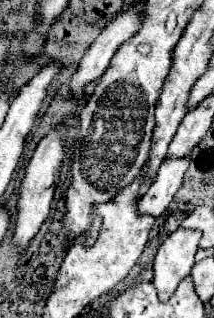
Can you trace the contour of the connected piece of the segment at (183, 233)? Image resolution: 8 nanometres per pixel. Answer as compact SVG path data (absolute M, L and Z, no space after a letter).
M178 228L160 244L154 258L154 286L162 302L168 302L168 298L176 292L176 286L190 274L198 242L198 230Z

